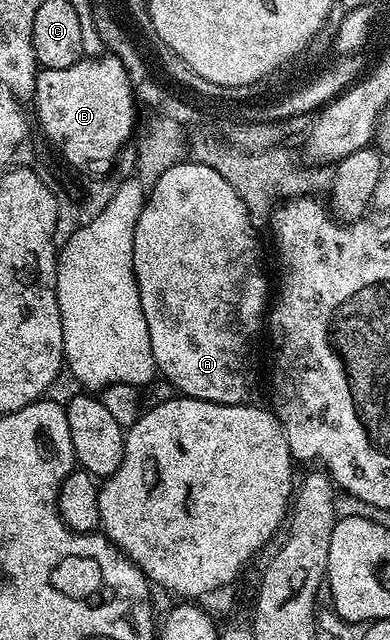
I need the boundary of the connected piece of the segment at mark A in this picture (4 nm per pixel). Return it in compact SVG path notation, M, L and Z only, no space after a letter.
M182 161L161 174L155 187L146 196L141 217L137 217L137 225L133 233L133 269L137 289L141 297L141 309L145 313L145 325L149 325L149 341L153 345L153 357L158 374L163 375L176 387L180 396L189 399L204 399L210 403L248 402L247 394L251 391L251 375L247 372L247 346L251 338L264 326L265 312L269 307L269 291L267 295L267 279L263 276L263 251L259 248L260 232L250 221L249 213L241 199L233 191L217 170L209 165L196 161Z

